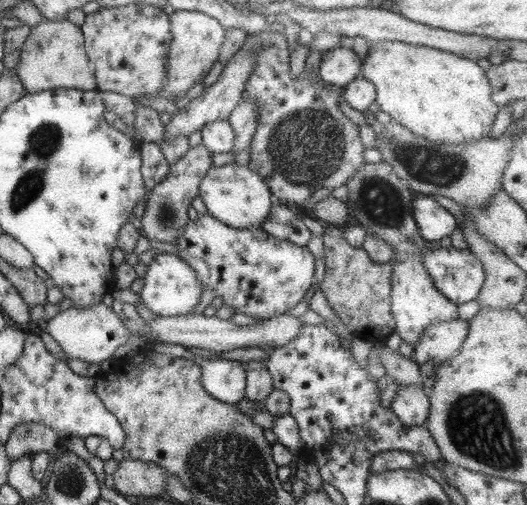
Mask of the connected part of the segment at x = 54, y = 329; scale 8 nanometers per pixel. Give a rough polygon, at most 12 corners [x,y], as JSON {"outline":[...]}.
{"outline":[[104,303],[43,326],[71,359],[102,363],[134,334]]}

